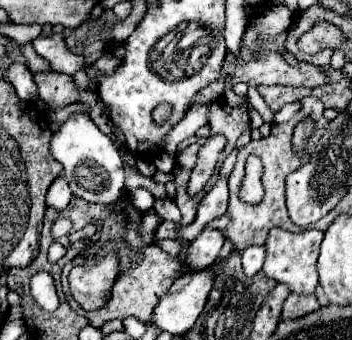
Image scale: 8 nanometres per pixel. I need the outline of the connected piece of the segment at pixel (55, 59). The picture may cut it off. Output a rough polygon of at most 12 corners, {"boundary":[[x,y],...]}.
{"boundary":[[62,34],[38,36],[36,52],[54,72],[72,76],[84,58],[66,48]]}

